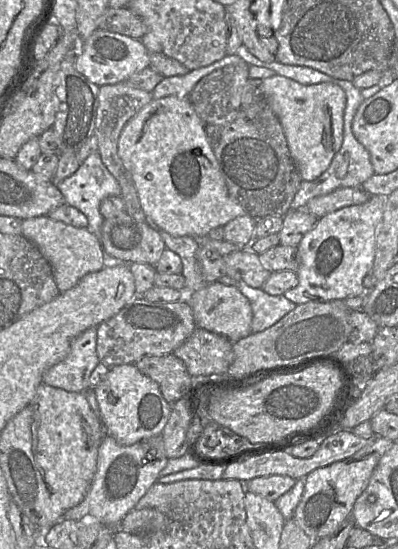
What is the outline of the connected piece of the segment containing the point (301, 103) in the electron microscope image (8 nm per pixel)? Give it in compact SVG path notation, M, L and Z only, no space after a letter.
M280 75L264 79L263 92L282 125L302 180L316 180L329 168L343 143L345 92L333 83L303 85Z

